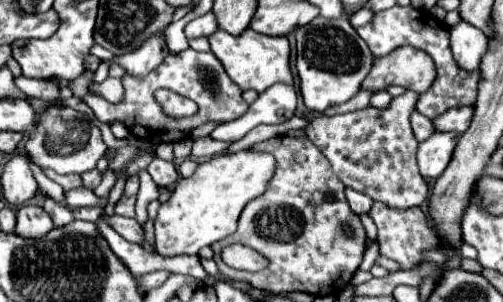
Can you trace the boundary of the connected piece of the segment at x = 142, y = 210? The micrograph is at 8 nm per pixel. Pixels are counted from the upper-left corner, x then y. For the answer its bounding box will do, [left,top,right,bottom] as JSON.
[136,170,158,224]

